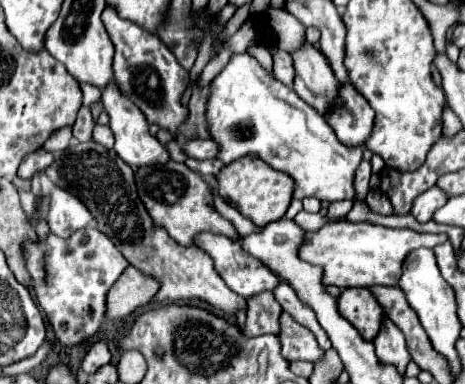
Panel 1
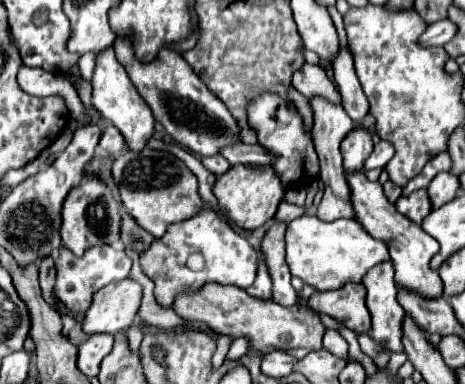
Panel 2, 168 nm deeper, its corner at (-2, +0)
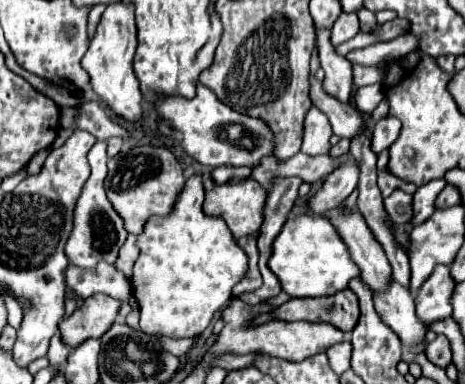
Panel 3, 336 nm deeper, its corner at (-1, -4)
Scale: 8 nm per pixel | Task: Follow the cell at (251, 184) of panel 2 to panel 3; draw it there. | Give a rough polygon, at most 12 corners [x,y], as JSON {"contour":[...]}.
{"contour":[[246,178],[214,186],[202,208],[234,240],[260,230],[266,190]]}

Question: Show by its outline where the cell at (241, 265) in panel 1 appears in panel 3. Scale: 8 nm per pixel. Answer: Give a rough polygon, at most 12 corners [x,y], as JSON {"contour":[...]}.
{"contour":[[190,176],[138,234],[140,328],[192,338],[246,274]]}

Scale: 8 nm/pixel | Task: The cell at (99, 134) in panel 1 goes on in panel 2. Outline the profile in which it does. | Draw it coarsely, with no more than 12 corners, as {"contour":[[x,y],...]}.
{"contour":[[107,126],[101,134],[99,146],[117,156],[123,152],[125,140]]}

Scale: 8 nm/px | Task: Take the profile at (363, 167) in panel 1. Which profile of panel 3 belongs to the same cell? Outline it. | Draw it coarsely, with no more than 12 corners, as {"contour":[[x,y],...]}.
{"contour":[[384,116],[374,122],[372,150],[380,154],[398,138],[400,120]]}

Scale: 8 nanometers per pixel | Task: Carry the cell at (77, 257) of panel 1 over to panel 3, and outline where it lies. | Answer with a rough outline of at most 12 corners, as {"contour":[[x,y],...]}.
{"contour":[[70,264],[66,284],[80,298],[110,294],[128,302],[130,280],[116,266]]}

